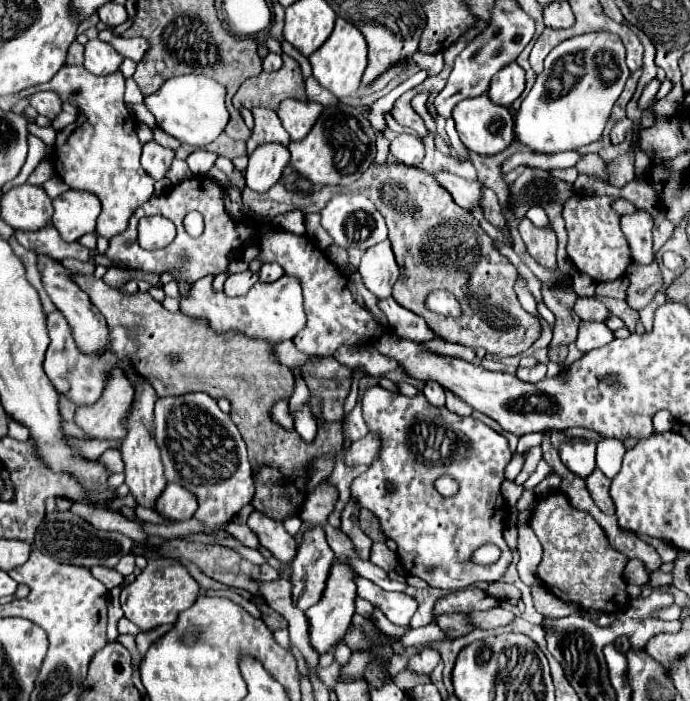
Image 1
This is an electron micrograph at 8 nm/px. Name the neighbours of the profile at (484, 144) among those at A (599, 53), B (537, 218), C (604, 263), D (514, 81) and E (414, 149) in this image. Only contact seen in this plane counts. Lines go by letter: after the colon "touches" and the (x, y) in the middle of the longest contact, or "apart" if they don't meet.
A: touches (513, 127)
B: apart
C: apart
D: touches (496, 103)
E: apart

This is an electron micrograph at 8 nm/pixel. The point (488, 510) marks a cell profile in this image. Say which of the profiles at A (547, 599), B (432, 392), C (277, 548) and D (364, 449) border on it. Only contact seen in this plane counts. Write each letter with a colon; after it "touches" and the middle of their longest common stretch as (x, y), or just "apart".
A: apart
B: touches (430, 403)
C: apart
D: touches (380, 446)

